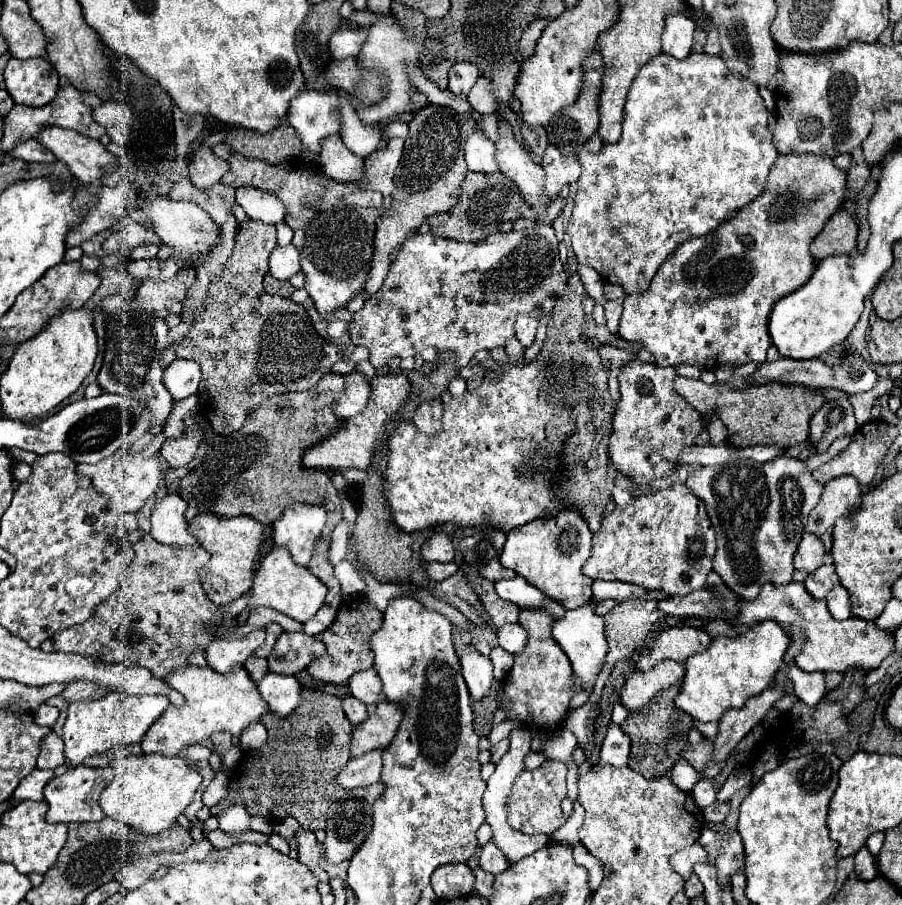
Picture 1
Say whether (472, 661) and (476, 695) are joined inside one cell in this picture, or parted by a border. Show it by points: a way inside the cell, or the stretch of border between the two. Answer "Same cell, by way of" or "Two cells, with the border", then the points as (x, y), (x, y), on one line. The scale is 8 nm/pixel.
Same cell, by way of (475, 677)

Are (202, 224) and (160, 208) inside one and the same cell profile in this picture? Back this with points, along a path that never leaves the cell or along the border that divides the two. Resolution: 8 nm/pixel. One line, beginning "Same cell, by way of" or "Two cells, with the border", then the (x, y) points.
Same cell, by way of (181, 215)

